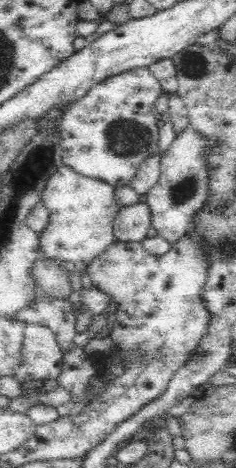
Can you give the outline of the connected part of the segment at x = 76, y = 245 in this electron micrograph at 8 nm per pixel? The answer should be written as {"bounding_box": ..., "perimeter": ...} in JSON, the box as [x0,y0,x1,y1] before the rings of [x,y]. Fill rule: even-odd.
{"bounding_box":[37,165,121,264],"perimeter":[[[62,165],[48,179],[41,202],[49,211],[48,223],[37,233],[41,258],[87,264],[115,242],[113,221],[121,207],[115,200],[114,187],[106,182],[78,175]]]}

